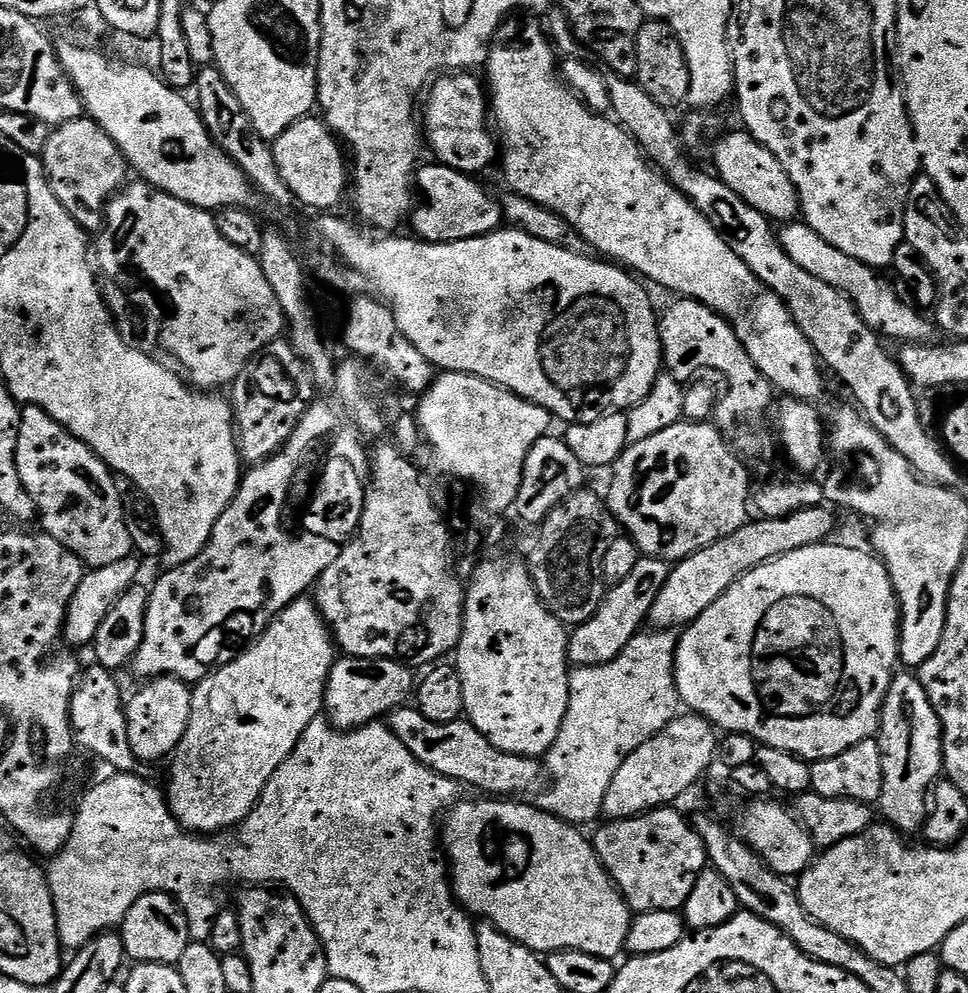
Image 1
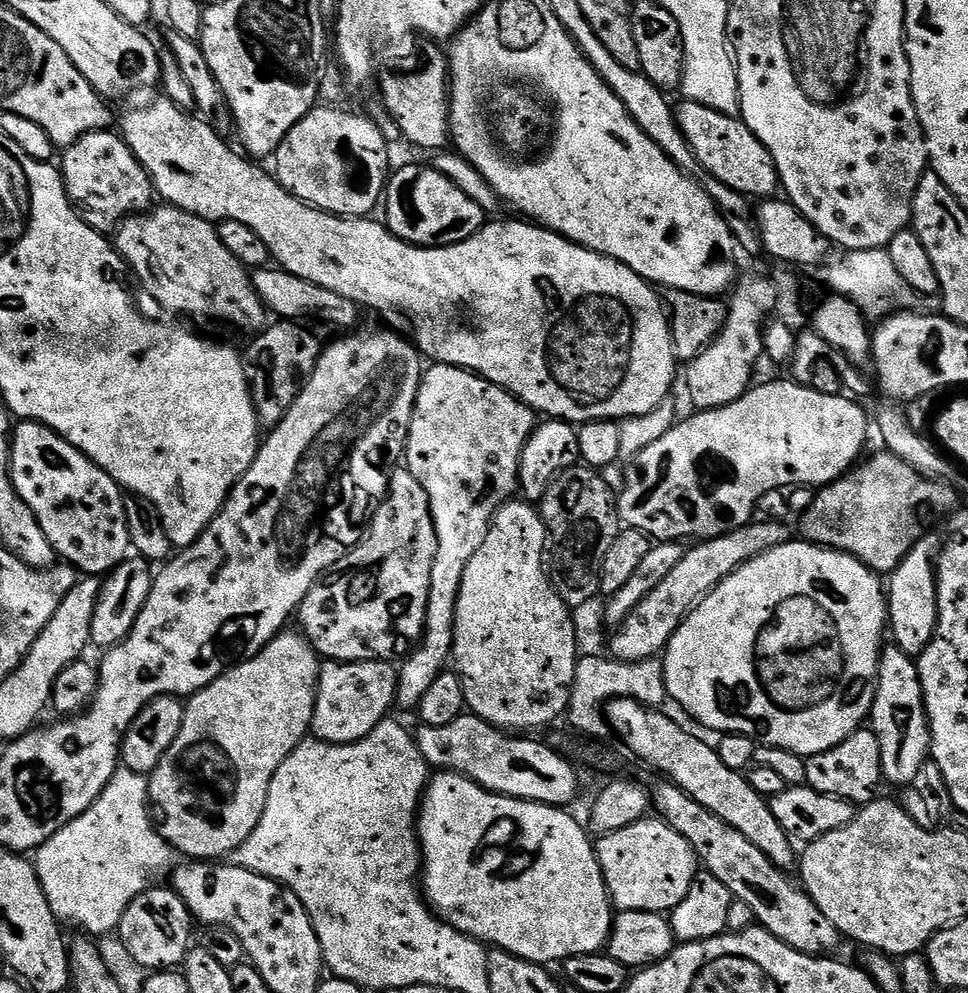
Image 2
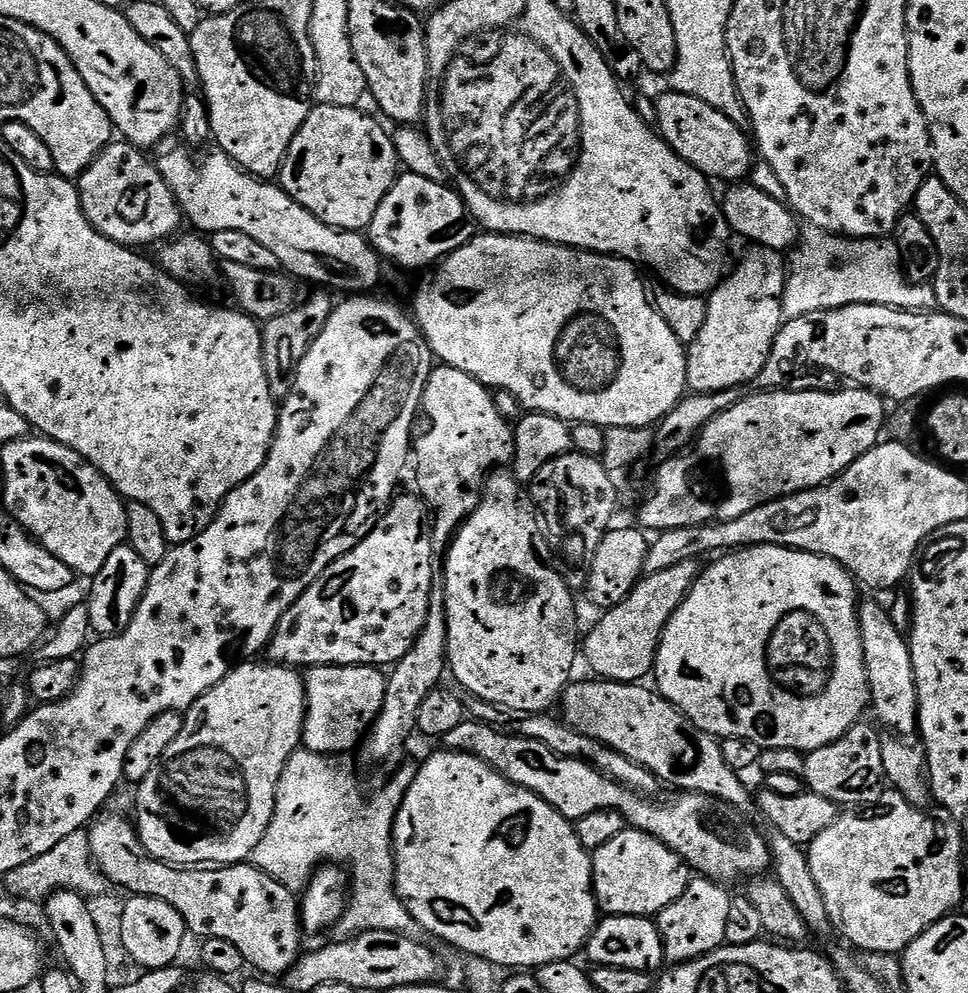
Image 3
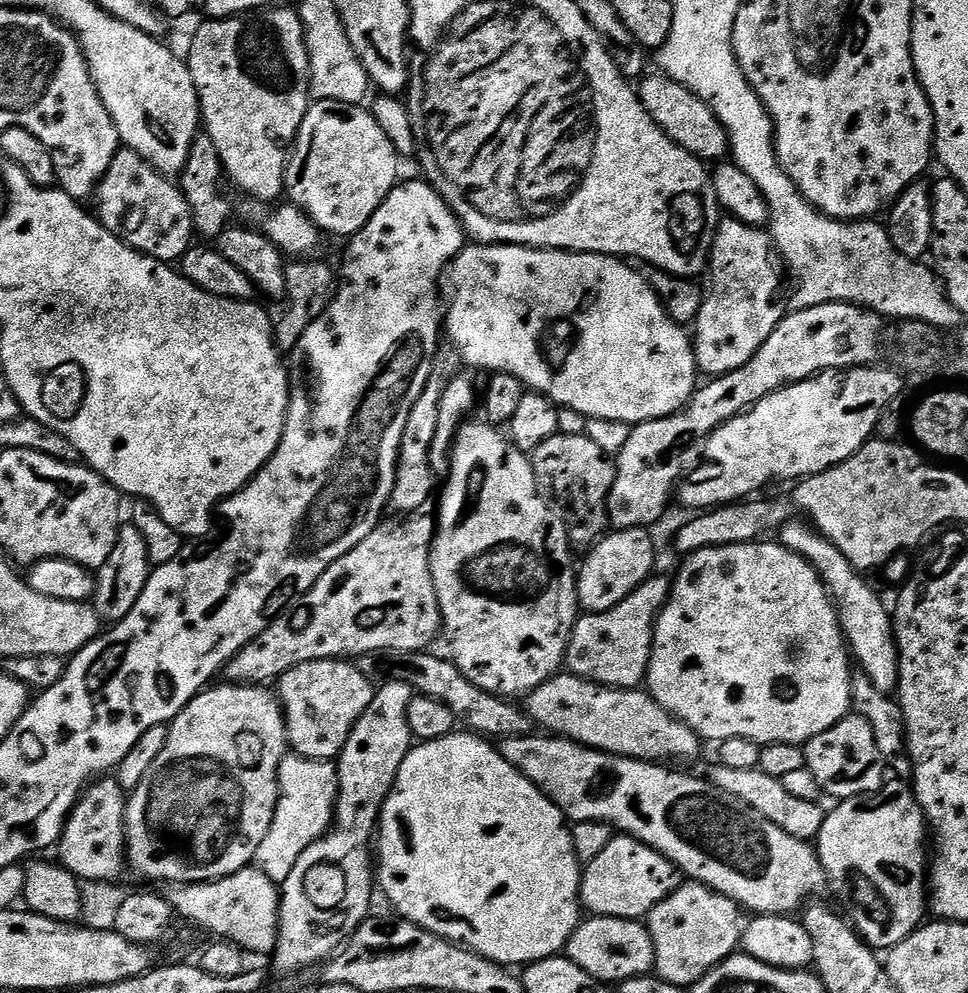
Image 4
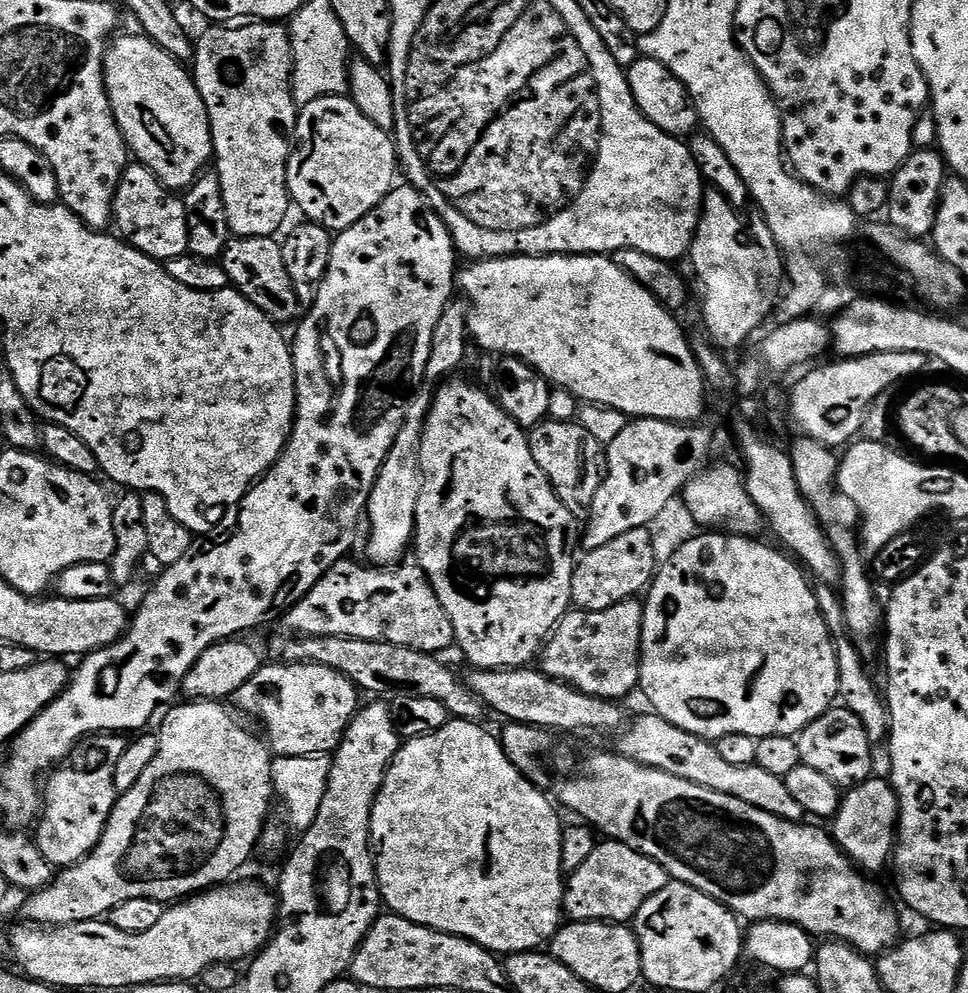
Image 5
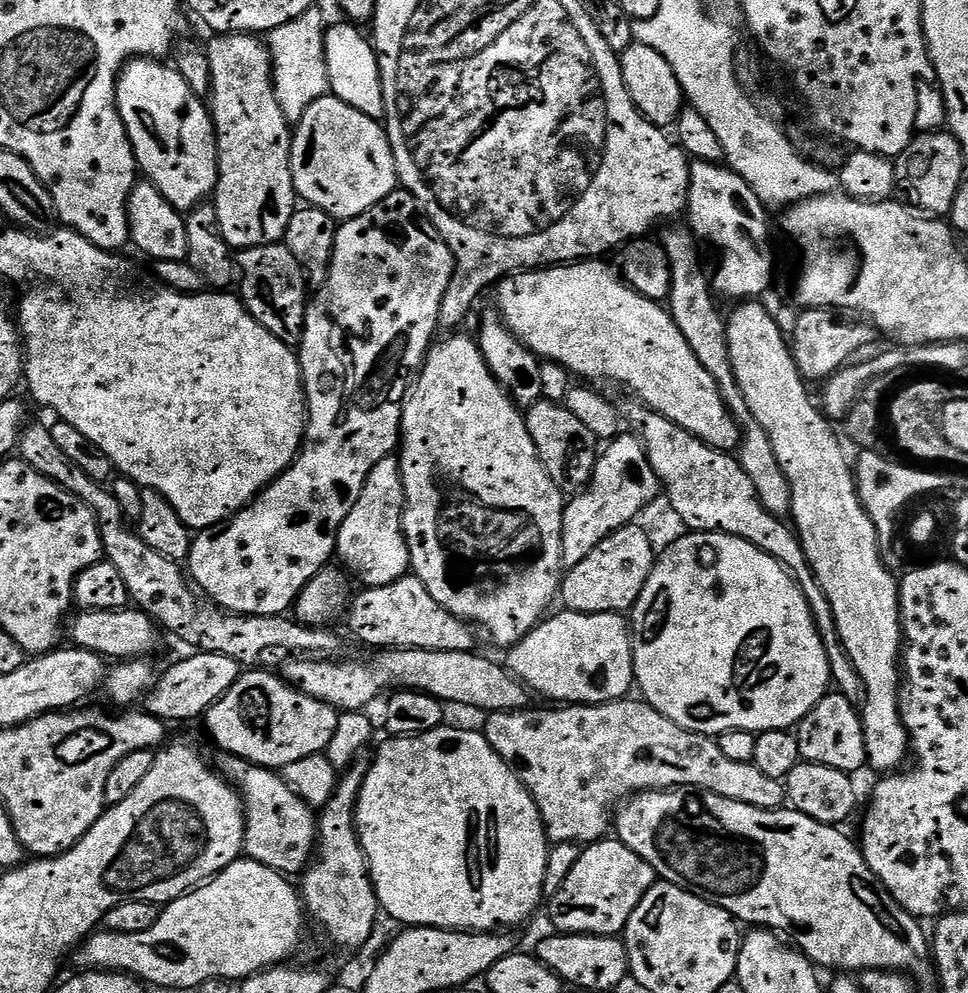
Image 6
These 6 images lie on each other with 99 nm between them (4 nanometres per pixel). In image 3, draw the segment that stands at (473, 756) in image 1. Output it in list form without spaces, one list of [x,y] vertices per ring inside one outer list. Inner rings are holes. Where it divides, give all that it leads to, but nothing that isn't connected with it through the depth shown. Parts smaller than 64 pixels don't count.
[[[466,718],[458,726],[454,726],[454,730],[450,730],[450,734],[442,737],[442,744],[445,749],[453,752],[465,752],[471,756],[477,756],[479,760],[485,760],[495,772],[502,773],[510,782],[542,797],[549,806],[557,808],[567,820],[575,822],[595,812],[609,810],[620,812],[631,827],[642,830],[646,834],[658,838],[666,846],[670,846],[680,855],[689,869],[701,877],[717,882],[760,878],[767,873],[764,871],[769,871],[772,863],[772,854],[768,850],[765,833],[760,833],[744,817],[745,813],[741,809],[713,796],[707,796],[701,792],[680,792],[672,794],[676,796],[670,797],[669,800],[649,798],[647,795],[636,792],[633,788],[627,788],[625,784],[619,784],[617,780],[611,780],[609,776],[603,776],[597,768],[592,768],[586,762],[554,754],[554,750],[542,746],[542,742],[527,740],[521,736],[512,736],[508,732],[499,732],[497,728],[491,728],[481,720],[471,718]]]

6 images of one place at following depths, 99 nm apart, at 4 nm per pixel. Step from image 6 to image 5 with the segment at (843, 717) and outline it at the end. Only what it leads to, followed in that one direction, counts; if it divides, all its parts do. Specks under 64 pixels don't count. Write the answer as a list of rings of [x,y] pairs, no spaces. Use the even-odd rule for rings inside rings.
[[[843,706],[827,708],[810,726],[806,726],[795,737],[801,764],[810,766],[810,770],[818,770],[830,778],[830,782],[840,785],[841,789],[853,788],[873,779],[872,748],[874,742],[866,734],[866,726],[858,722],[855,714],[850,714]]]

